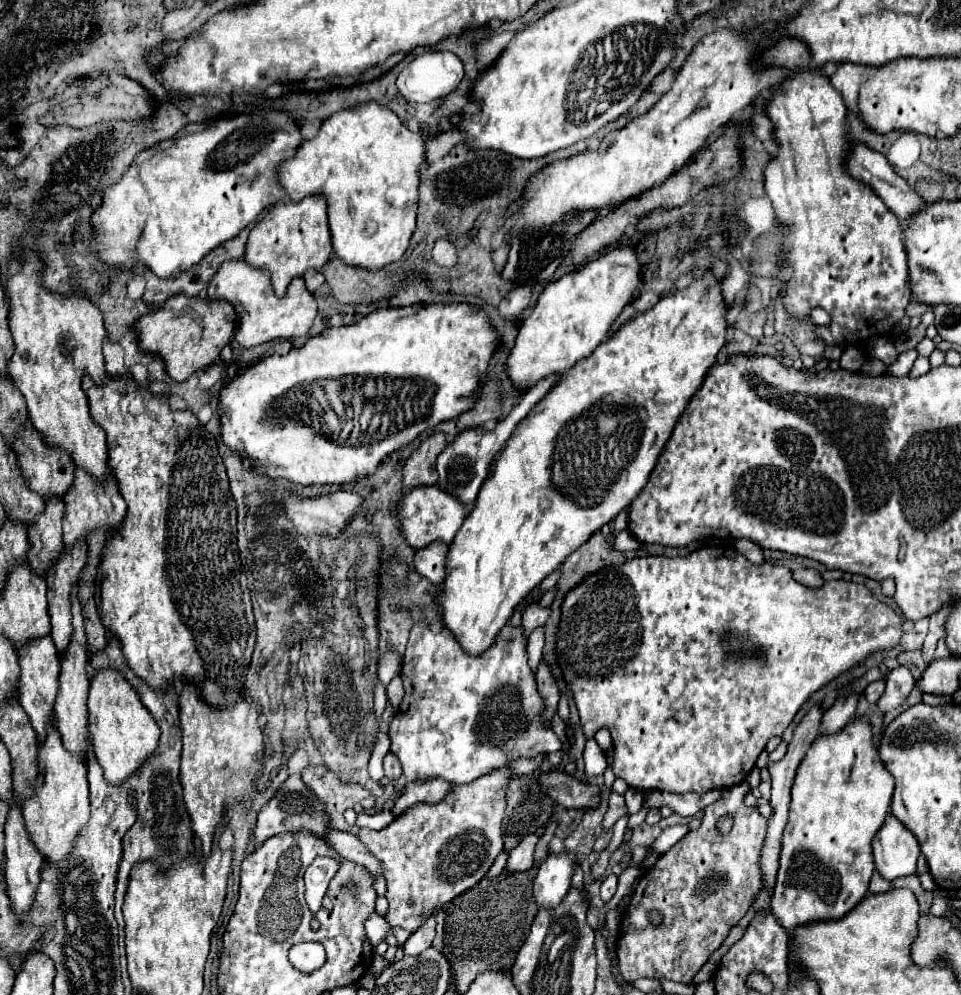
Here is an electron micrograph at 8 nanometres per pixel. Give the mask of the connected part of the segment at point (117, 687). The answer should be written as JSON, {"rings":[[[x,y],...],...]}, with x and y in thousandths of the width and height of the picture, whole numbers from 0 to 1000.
{"rings":[[[104,673],[94,683],[92,714],[96,752],[102,768],[108,772],[108,784],[117,790],[129,788],[162,756],[166,734],[156,716],[146,708],[144,697],[131,687],[129,679],[119,673]]]}

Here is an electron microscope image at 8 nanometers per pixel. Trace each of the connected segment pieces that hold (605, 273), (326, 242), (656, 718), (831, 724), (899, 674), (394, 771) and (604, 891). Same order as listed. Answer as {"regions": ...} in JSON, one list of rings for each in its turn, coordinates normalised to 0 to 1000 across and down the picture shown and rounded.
{"regions":[[[[643,249],[612,263],[604,273],[570,285],[552,318],[543,322],[537,346],[527,362],[527,376],[537,394],[545,396],[570,378],[585,380],[599,364],[614,358],[629,344],[647,310],[660,299],[666,285],[666,269],[668,265],[658,249]]],[[[318,197],[310,205],[293,201],[273,217],[273,221],[260,231],[254,261],[264,269],[281,273],[285,295],[293,299],[304,279],[314,277],[323,269],[333,271],[341,263],[343,255],[345,245],[339,217],[339,201],[335,197]]],[[[737,549],[720,555],[712,561],[695,559],[662,559],[645,569],[633,567],[620,577],[610,579],[601,589],[597,589],[585,603],[583,627],[579,633],[579,659],[581,669],[587,677],[587,685],[593,691],[604,728],[610,742],[618,742],[624,732],[631,732],[639,746],[639,780],[653,786],[662,794],[691,794],[691,796],[726,796],[733,798],[743,792],[760,792],[770,788],[787,768],[787,762],[795,754],[801,742],[814,740],[822,730],[835,708],[853,691],[864,687],[874,677],[891,671],[897,663],[914,653],[930,651],[939,641],[937,619],[916,605],[907,593],[899,587],[864,583],[855,591],[839,591],[824,581],[824,575],[814,569],[793,567],[785,569],[772,557],[758,549]]],[[[891,697],[882,702],[874,702],[864,714],[857,716],[853,726],[853,738],[870,738],[876,734],[889,720],[891,714]]],[[[937,669],[932,673],[928,673],[922,681],[922,695],[918,697],[918,702],[914,704],[914,712],[922,718],[930,712],[934,712],[943,702],[945,697],[949,695],[951,691],[951,679],[947,677],[945,671]]],[[[404,756],[402,762],[400,762],[400,776],[402,776],[404,784],[414,784],[418,780],[416,766],[414,766],[414,762],[408,756]]],[[[633,878],[633,880],[626,884],[626,890],[624,890],[624,903],[626,903],[629,907],[633,907],[633,905],[639,901],[641,888],[643,888],[643,882],[641,882],[639,878]]]]}

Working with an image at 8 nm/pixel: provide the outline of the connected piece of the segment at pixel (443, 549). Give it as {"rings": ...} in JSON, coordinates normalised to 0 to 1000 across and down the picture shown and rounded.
{"rings":[[[450,545],[447,549],[435,553],[431,559],[433,575],[452,587],[458,587],[464,579],[464,573],[462,573],[464,555],[466,555],[466,547],[462,545]]]}

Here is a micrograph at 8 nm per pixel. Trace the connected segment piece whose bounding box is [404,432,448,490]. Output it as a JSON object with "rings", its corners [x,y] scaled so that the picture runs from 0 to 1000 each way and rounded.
{"rings":[[[454,434],[447,440],[443,440],[437,450],[422,462],[420,466],[420,490],[429,492],[435,488],[450,488],[456,484],[454,474],[454,460],[464,450],[464,436]]]}

